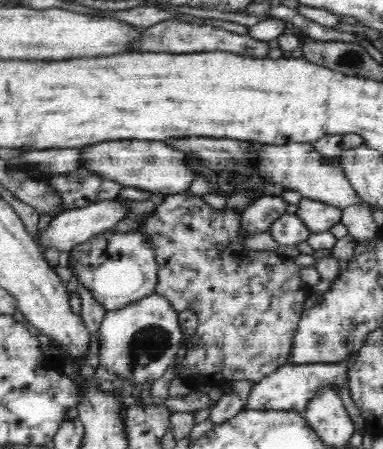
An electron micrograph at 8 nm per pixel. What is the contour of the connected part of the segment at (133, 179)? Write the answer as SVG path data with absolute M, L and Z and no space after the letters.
M104 141L96 143L94 147L88 147L86 161L80 165L98 174L102 179L110 179L125 187L135 187L152 194L168 196L188 191L196 175L200 174L188 169L186 160L185 153L170 145L164 145L162 141Z

